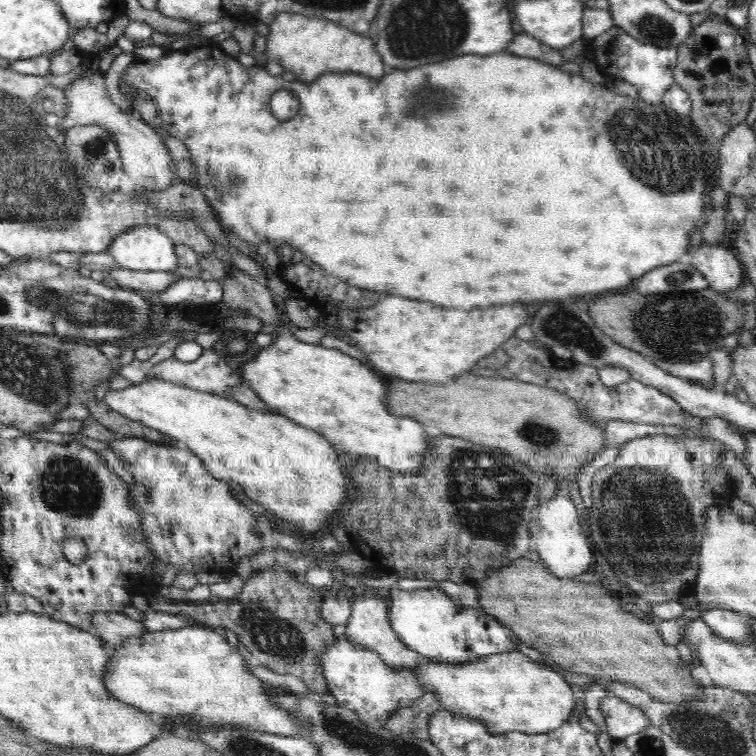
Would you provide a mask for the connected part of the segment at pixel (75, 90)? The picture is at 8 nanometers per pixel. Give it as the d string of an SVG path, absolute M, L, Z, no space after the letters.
M92 76L85 80L74 80L67 88L62 88L66 102L59 125L65 130L76 125L104 125L110 129L112 137L116 140L116 147L120 153L124 172L134 180L134 184L144 185L144 188L164 190L172 187L176 182L174 178L174 160L162 138L156 131L141 118L123 114L118 105L105 94L106 86L103 76Z

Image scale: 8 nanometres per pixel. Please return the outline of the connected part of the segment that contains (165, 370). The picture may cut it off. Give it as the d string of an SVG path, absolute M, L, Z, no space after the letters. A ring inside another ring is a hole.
M211 348L203 350L199 358L191 362L182 362L172 356L155 364L150 371L156 380L174 383L179 386L192 388L193 390L222 395L224 397L230 394L232 388L240 387L243 384L242 377L240 374L232 371L227 359Z

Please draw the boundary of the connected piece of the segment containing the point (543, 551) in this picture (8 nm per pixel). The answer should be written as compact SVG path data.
M554 495L549 502L536 506L531 512L529 532L540 561L557 578L573 580L590 568L594 558L578 522L578 510L570 498Z

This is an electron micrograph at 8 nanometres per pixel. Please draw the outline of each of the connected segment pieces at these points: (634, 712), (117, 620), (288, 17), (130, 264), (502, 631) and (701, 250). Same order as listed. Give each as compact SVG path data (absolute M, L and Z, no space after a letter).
M607 693L600 701L599 708L604 716L607 733L614 740L624 740L650 725L648 717L640 707L627 703L614 694Z
M96 612L92 616L91 632L98 635L106 647L116 649L132 636L142 636L149 630L144 623L118 612Z
M284 13L269 28L266 55L278 60L284 70L293 72L296 78L300 78L300 82L310 84L329 73L364 74L368 78L382 78L388 70L372 38L365 33L350 32L344 23Z
M156 225L128 228L108 249L118 266L130 270L173 271L179 264L174 241Z
M393 587L390 600L388 621L398 639L432 662L465 663L516 648L506 626L486 612L457 604L440 588L405 591Z
M702 241L697 250L692 246L686 261L705 276L709 287L716 292L736 290L746 278L743 264L732 254L732 250L722 245L706 244Z

